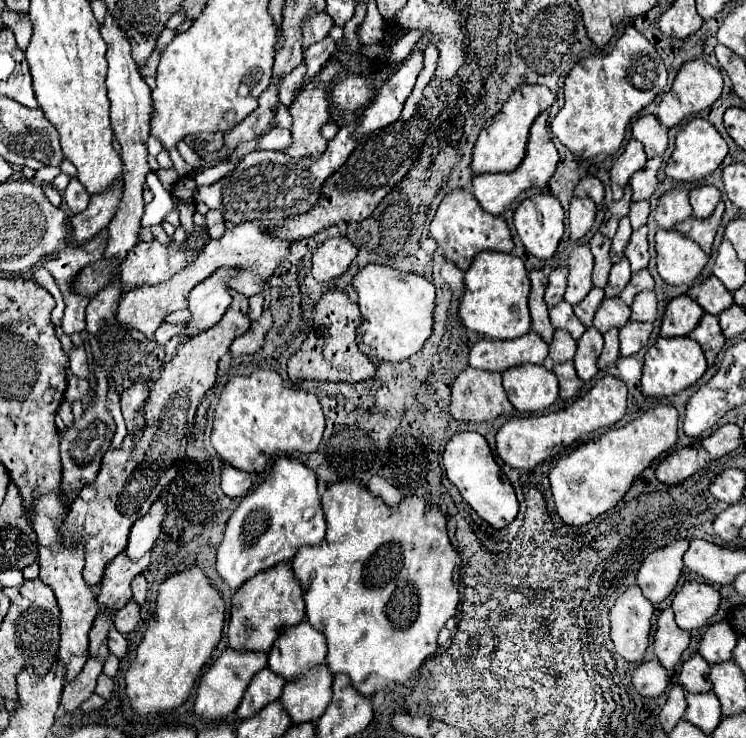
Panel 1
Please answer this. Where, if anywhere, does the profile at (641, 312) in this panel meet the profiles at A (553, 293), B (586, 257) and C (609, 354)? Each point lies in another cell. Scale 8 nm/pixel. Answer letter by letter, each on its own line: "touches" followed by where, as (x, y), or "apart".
A: apart
B: apart
C: apart

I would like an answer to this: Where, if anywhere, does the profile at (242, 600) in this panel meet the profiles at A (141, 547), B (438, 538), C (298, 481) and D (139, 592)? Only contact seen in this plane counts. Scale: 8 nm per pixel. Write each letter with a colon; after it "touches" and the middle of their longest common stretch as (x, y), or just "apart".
A: apart
B: touches (301, 589)
C: touches (261, 571)
D: apart

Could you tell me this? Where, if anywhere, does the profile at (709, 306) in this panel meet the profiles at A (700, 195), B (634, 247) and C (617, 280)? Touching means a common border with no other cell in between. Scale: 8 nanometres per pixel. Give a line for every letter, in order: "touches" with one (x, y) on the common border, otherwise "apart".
A: apart
B: apart
C: apart

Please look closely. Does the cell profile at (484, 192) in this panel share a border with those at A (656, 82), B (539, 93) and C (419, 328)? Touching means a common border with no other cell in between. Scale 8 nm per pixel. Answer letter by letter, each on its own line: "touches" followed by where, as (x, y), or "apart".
A: touches (550, 131)
B: touches (525, 152)
C: apart

